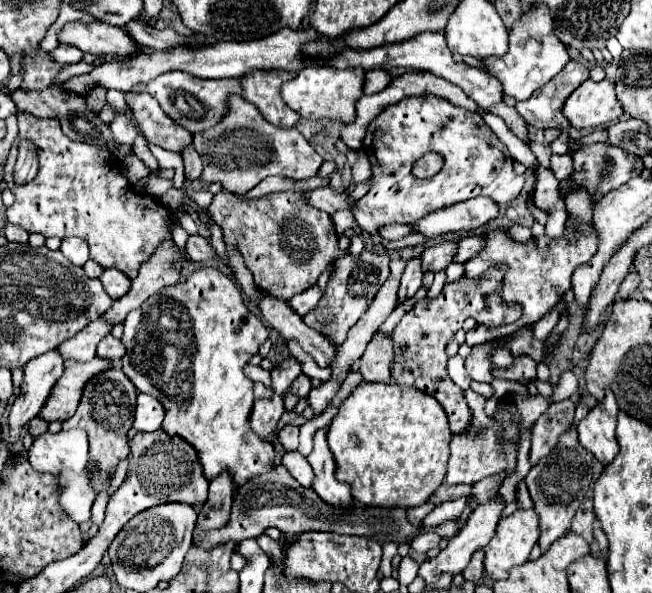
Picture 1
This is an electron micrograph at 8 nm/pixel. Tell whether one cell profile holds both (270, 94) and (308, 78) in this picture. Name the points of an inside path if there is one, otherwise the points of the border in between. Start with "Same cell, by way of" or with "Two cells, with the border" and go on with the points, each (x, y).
Two cells, with the border (293, 76), (289, 81), (282, 84), (281, 95), (284, 102), (301, 117)

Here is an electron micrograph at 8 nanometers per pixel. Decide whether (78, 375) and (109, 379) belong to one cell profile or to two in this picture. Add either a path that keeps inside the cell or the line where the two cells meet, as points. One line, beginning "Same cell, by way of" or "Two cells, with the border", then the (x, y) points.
Two cells, with the border (61, 423), (69, 420), (76, 413), (84, 386), (94, 376), (113, 367), (114, 364)

